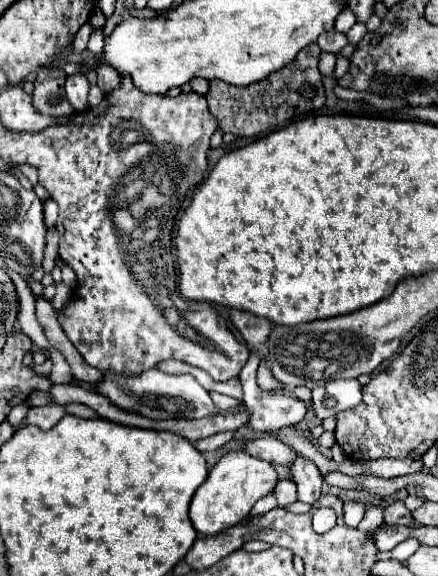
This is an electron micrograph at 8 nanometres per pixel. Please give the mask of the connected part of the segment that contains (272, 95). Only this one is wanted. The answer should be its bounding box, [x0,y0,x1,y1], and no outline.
[206,44,326,138]

